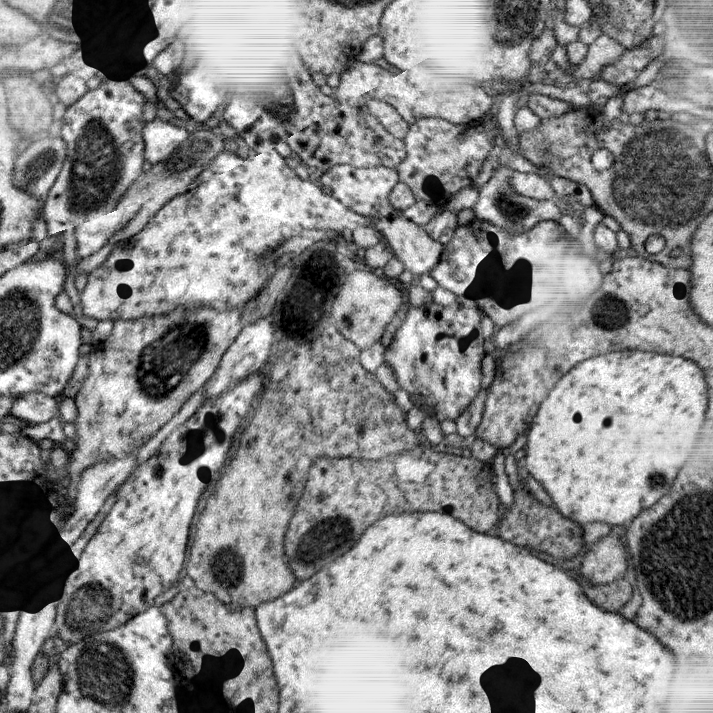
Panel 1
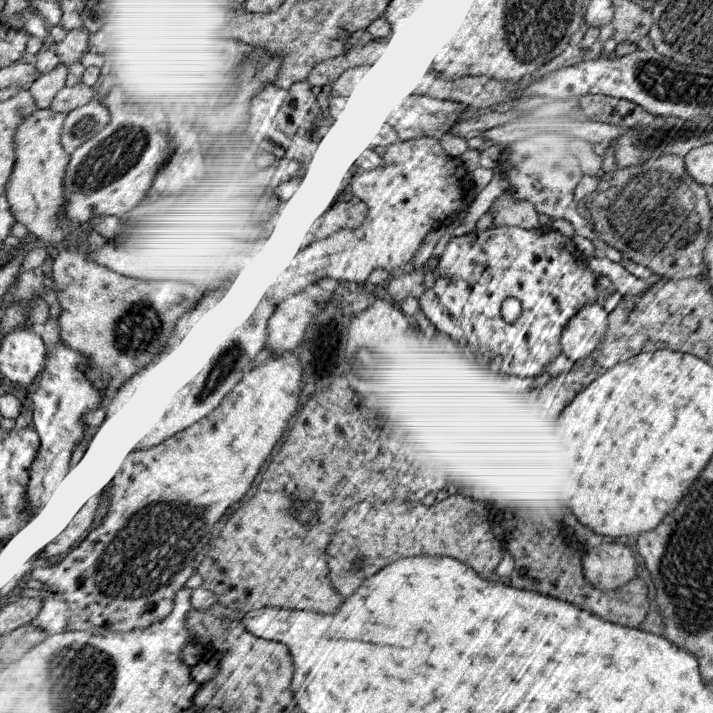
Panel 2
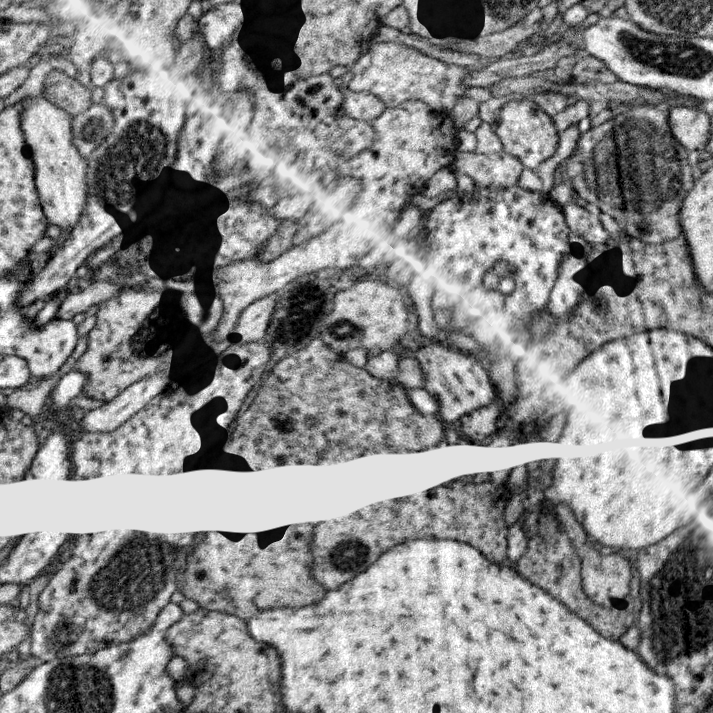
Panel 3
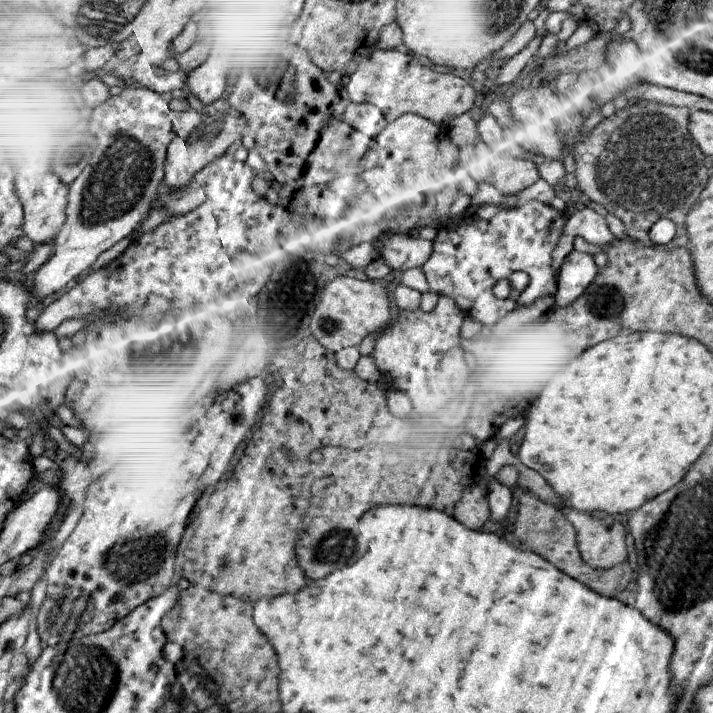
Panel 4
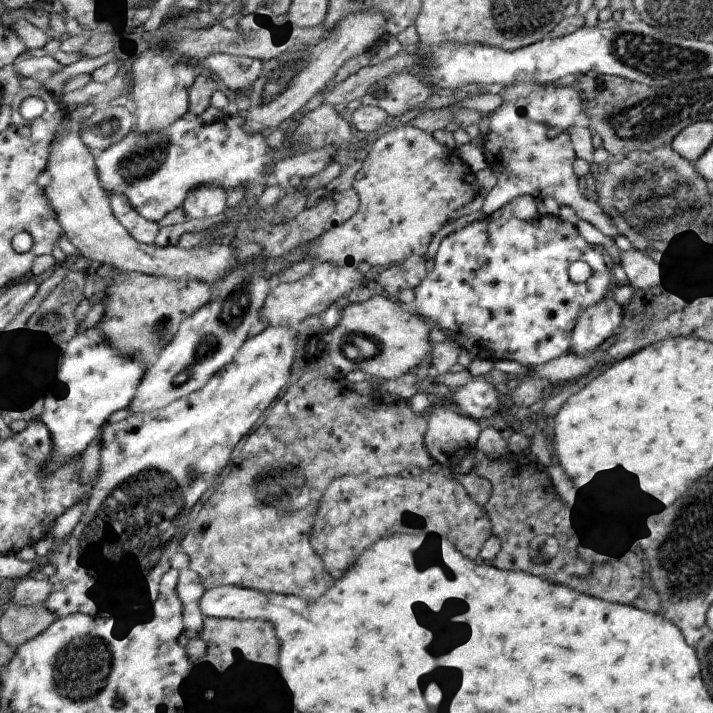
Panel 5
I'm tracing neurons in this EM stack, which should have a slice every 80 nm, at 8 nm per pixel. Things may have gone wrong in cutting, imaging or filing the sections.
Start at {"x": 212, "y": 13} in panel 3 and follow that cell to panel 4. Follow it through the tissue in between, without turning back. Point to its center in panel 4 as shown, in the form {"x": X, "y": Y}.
{"x": 208, "y": 82}

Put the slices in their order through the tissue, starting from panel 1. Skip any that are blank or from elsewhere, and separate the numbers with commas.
1, 4, 3, 2, 5

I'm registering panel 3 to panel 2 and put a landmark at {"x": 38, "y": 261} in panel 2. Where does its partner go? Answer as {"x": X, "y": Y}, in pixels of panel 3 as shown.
{"x": 87, "y": 264}

